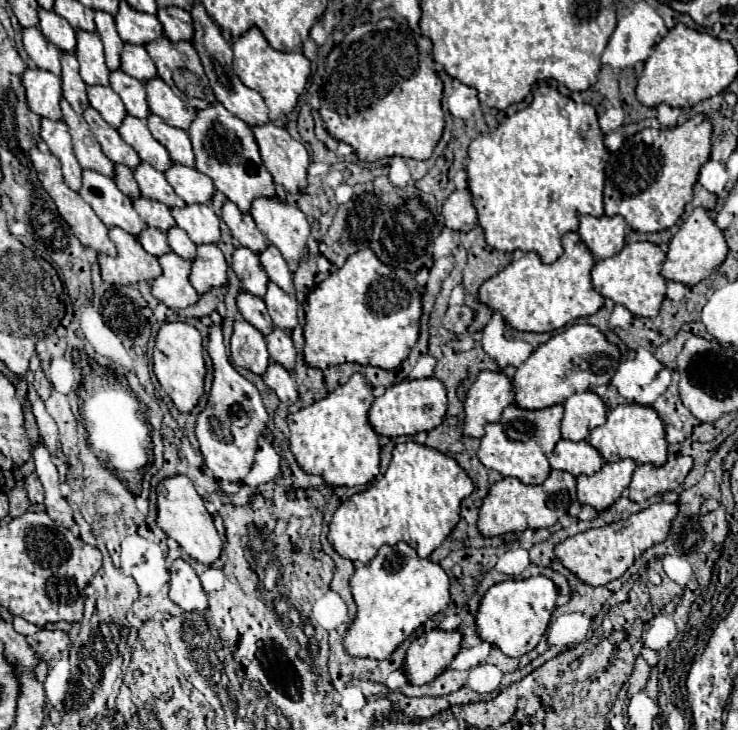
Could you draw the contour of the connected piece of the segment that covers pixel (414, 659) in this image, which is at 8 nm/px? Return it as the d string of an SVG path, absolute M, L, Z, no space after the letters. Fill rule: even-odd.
M430 629L424 635L420 635L416 641L412 641L406 653L404 671L408 675L408 681L414 685L432 683L440 673L444 673L450 667L452 659L460 651L460 643L462 633L458 629Z

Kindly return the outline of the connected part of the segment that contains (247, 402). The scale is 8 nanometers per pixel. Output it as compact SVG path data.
M220 325L210 327L208 353L214 363L214 381L208 397L208 407L198 415L196 421L196 439L206 467L218 481L242 483L254 463L258 439L266 431L268 413L262 405L258 389L232 367L226 353L226 345L222 341Z

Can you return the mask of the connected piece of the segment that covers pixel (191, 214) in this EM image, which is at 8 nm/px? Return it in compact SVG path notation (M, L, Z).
M186 205L172 209L176 225L188 233L196 243L218 243L220 241L220 219L210 205Z

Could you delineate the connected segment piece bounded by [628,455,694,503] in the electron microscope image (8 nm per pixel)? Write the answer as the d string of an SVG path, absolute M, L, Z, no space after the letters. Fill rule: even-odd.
M688 455L668 457L668 461L660 467L656 467L656 465L638 465L634 475L632 475L628 497L632 501L642 503L642 501L646 501L654 495L672 491L672 489L676 489L678 485L684 483L692 465L694 465L694 461Z

